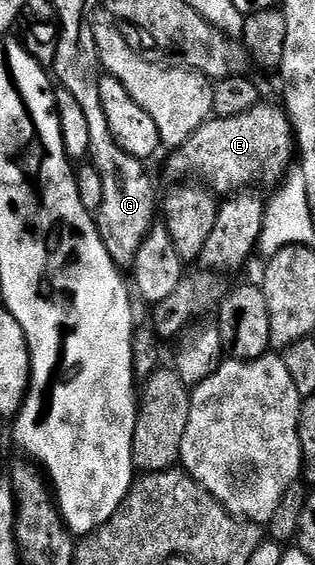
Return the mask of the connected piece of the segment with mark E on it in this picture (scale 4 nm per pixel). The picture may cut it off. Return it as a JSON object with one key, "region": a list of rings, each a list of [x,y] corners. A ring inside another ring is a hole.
{"region":[[[266,101],[259,102],[258,106],[248,109],[248,113],[240,113],[236,117],[219,119],[211,117],[195,129],[190,137],[178,148],[169,152],[170,160],[166,163],[166,171],[174,181],[186,181],[191,175],[191,180],[205,185],[213,191],[215,196],[229,197],[241,192],[245,183],[274,183],[285,176],[291,164],[296,159],[296,140],[294,138],[294,126],[290,123],[290,117],[281,106],[273,107]]]}

